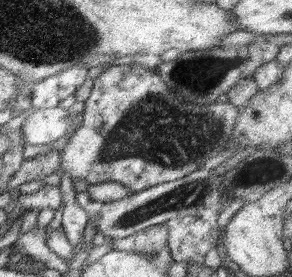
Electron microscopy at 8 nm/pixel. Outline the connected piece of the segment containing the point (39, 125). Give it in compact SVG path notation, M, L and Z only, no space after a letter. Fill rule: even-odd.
M61 107L36 109L22 124L20 132L26 145L47 145L61 139L70 129L76 130L77 119L68 115Z

